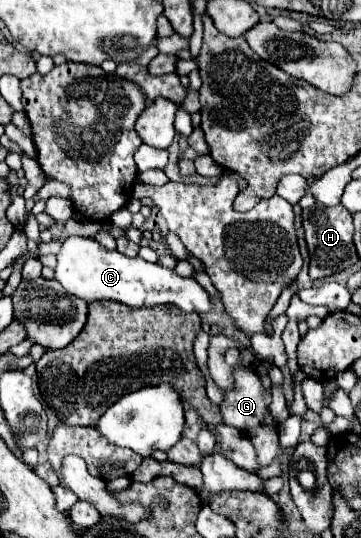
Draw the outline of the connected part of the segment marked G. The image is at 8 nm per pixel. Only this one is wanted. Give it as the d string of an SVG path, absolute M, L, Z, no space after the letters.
M229 348L225 352L225 362L233 368L233 374L235 374L235 388L233 390L223 390L225 394L225 402L221 404L221 414L223 414L223 420L225 424L229 426L235 426L243 432L249 434L257 454L259 454L259 464L261 468L265 468L267 464L271 464L275 458L281 460L281 464L285 464L289 458L291 458L291 448L283 450L279 448L279 438L277 438L277 428L275 428L275 420L269 412L269 404L271 404L271 392L263 388L259 376L255 374L255 370L243 370L243 368L237 368L237 362L239 362L239 350L237 348Z

